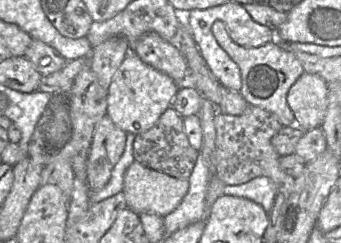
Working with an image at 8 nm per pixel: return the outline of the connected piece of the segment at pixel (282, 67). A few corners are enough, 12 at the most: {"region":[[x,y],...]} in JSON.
{"region":[[225,24],[218,44],[239,66],[248,105],[296,125],[287,94],[305,71],[277,39],[242,47]]}

